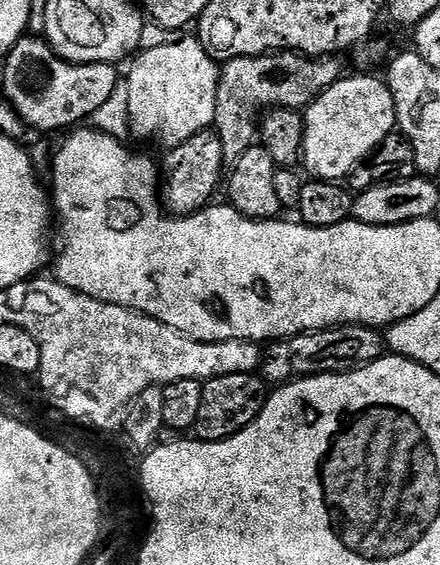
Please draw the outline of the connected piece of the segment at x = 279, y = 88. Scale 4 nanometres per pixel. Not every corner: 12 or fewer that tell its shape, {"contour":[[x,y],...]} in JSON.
{"contour":[[286,50],[220,67],[225,160],[254,146],[262,113],[307,109],[340,61]]}

